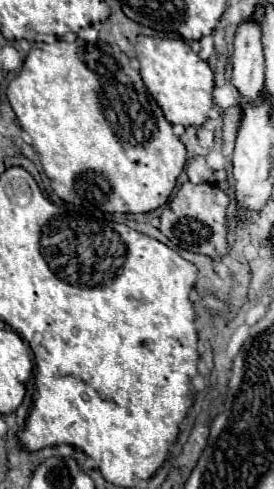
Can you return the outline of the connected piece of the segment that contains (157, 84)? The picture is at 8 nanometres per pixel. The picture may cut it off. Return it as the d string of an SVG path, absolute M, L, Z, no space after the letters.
M138 37L136 57L140 61L140 77L160 105L166 121L170 125L202 125L210 109L214 107L214 73L206 61L202 61L186 41L182 39L156 39L156 37Z

